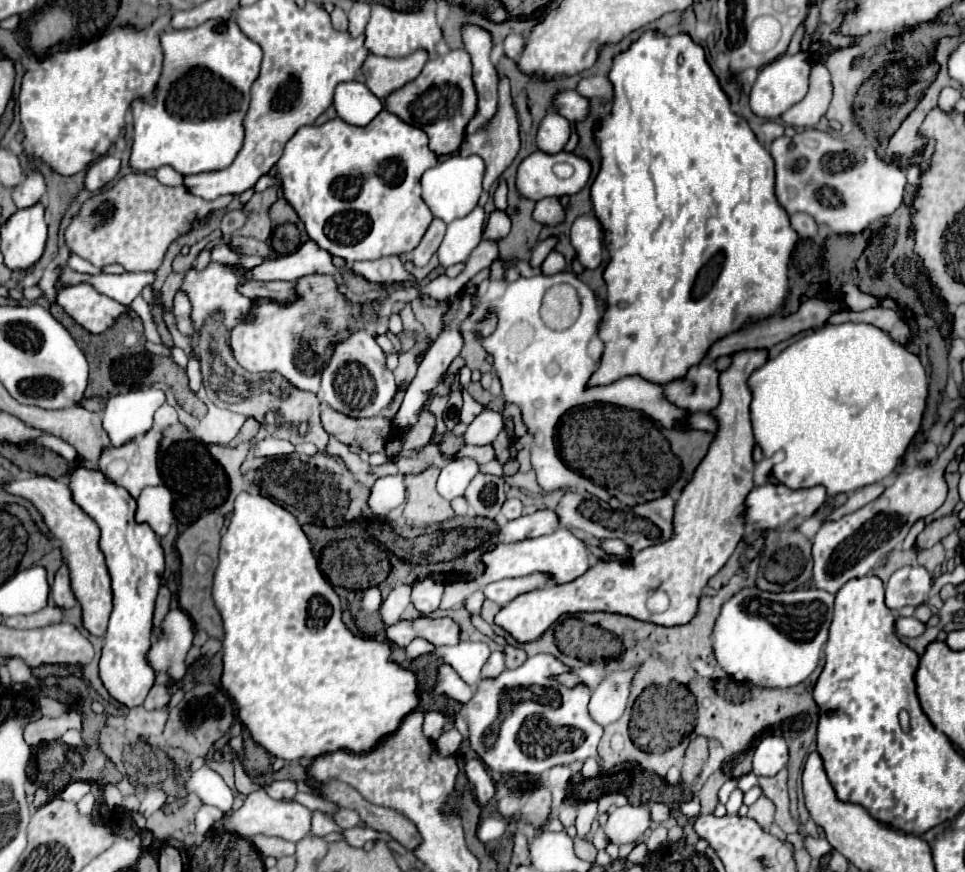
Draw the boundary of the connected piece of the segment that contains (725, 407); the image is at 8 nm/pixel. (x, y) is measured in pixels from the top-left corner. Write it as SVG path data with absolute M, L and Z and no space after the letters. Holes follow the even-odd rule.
M768 349L738 351L732 355L730 367L720 373L722 399L718 407L712 409L718 429L714 431L708 453L692 473L692 479L680 491L680 497L674 505L674 533L668 541L640 551L638 557L634 557L634 565L630 567L624 567L618 559L612 559L608 563L598 561L584 575L570 583L548 585L544 589L516 597L512 603L502 607L502 611L496 615L496 623L504 627L514 639L526 643L538 639L562 613L626 613L634 619L666 627L684 625L686 621L690 621L708 579L724 567L746 530L744 499L746 493L754 489L752 451L756 445L750 425L752 395L746 381L754 369L766 363L766 359ZM654 591L666 591L670 599L670 607L664 613L650 613L646 609L646 601Z

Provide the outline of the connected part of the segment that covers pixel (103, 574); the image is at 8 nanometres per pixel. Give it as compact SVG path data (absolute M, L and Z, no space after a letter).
M36 475L28 479L12 479L2 485L4 491L12 495L20 495L28 499L38 513L42 515L44 523L48 525L50 533L60 539L62 543L62 559L70 569L70 579L72 579L72 591L76 599L82 605L82 621L84 627L100 637L106 633L110 611L112 611L112 587L110 587L110 575L106 569L104 553L98 549L98 539L100 539L100 529L92 517L88 517L74 501L72 493L68 489L66 477L52 479L48 475Z

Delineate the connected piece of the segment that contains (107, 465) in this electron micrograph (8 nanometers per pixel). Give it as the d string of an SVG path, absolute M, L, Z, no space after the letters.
M152 429L122 447L110 447L110 453L102 453L98 467L108 481L122 485L136 499L144 487L152 485L152 473L158 475L158 441L160 431Z

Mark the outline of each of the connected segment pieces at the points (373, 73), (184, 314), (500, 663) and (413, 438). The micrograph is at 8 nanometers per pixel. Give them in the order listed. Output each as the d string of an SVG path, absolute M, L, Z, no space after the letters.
M422 49L406 57L378 57L370 53L366 65L362 65L362 73L366 77L368 89L376 97L384 99L386 93L392 93L394 89L406 85L406 81L418 77L426 61L428 61L428 53Z
M180 291L176 293L176 299L174 299L174 317L176 317L178 329L190 337L194 333L194 327L190 325L190 301Z
M492 651L486 665L482 667L482 675L484 677L496 677L498 673L502 673L502 669L506 669L504 665L504 653L502 651Z
M430 411L420 413L418 415L418 421L410 427L410 435L404 437L402 447L404 449L420 449L420 447L426 447L428 441L432 439L434 431L436 431L436 417Z

